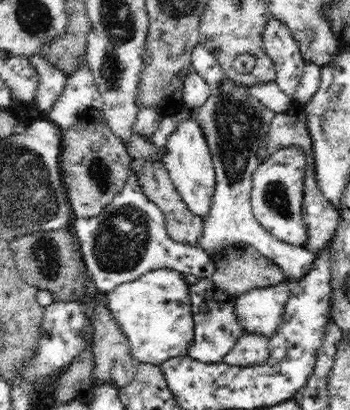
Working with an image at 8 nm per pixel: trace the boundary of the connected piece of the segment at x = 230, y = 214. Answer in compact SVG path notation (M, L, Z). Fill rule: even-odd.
M227 77L224 83L212 90L205 103L196 109L202 131L209 140L211 159L215 166L214 204L204 219L203 235L195 241L197 246L216 257L231 244L244 244L269 258L273 265L282 268L287 281L299 281L307 273L318 251L285 243L272 236L255 218L251 205L254 171L259 167L259 143L270 130L275 111L267 109L260 101L248 95L249 86L240 86Z

